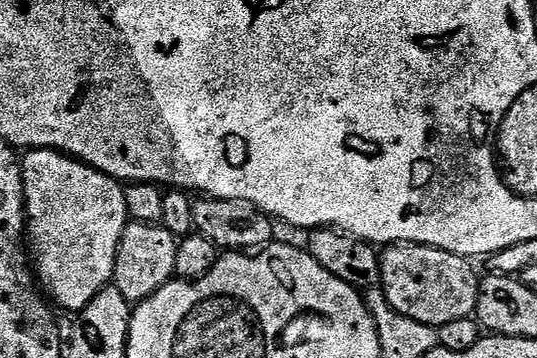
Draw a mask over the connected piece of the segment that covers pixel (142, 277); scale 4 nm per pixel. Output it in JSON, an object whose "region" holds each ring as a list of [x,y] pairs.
{"region":[[[129,220],[122,231],[116,248],[116,262],[112,272],[111,284],[129,303],[145,301],[154,291],[162,288],[167,281],[176,277],[174,255],[178,237],[161,223],[151,225],[141,221]]]}

